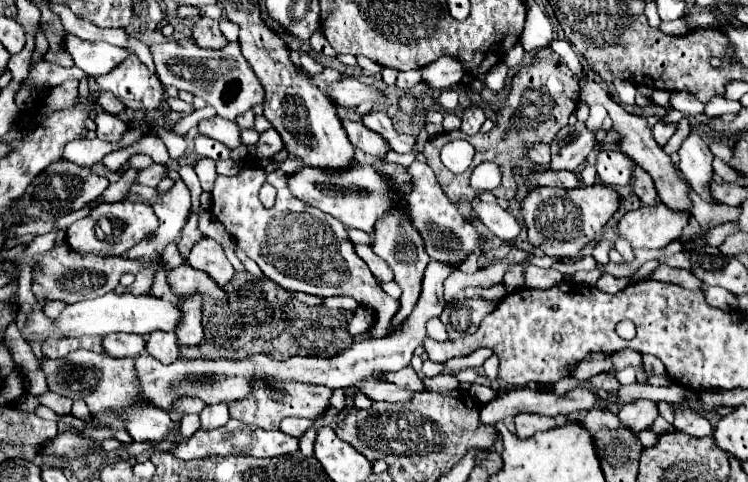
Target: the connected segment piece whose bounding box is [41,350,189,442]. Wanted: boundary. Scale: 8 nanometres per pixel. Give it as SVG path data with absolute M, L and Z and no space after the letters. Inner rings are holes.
M77 350L67 358L43 360L43 370L47 374L47 384L53 392L63 394L71 400L83 398L91 414L113 414L127 422L127 430L135 442L163 440L169 434L175 436L175 442L187 442L189 438L181 434L181 426L169 418L161 408L145 404L135 386L135 368L133 358L111 358L107 354L95 354L89 350Z

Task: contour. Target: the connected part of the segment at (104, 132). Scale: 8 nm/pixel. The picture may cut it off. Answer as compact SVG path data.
M99 114L95 118L95 124L97 124L97 136L107 142L119 142L121 136L129 130L129 124L115 114Z

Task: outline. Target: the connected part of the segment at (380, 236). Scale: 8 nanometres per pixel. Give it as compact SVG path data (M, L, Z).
M391 212L387 214L381 222L377 222L375 228L375 236L373 236L373 252L383 258L389 268L395 274L395 282L401 286L403 294L399 298L399 310L397 310L397 318L393 320L393 326L399 326L415 308L417 298L421 294L421 280L423 280L423 272L427 262L431 260L423 248L423 240L419 236L417 230L413 230L413 224L409 222L409 216L403 212Z

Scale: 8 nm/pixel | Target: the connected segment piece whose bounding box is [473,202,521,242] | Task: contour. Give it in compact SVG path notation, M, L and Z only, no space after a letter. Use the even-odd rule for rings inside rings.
M473 202L473 212L481 218L481 222L501 240L515 240L521 232L521 224L517 218L501 208L499 204L485 204L485 202Z

